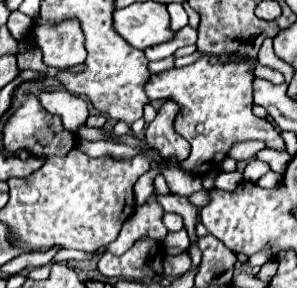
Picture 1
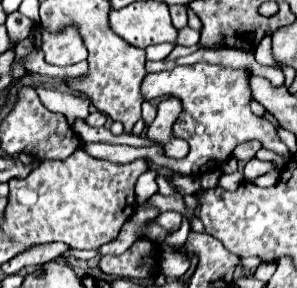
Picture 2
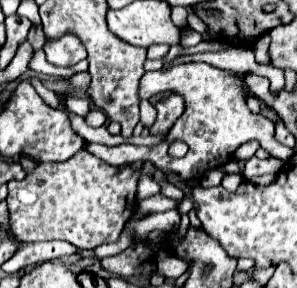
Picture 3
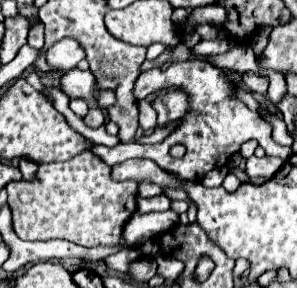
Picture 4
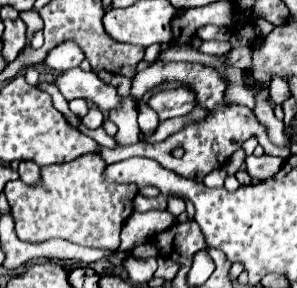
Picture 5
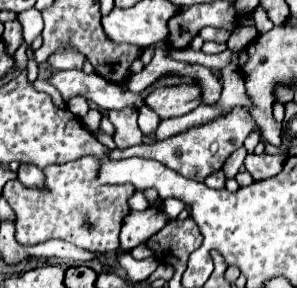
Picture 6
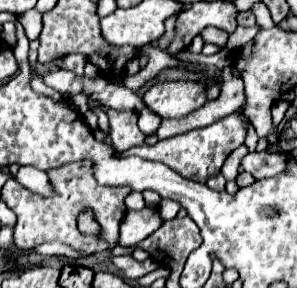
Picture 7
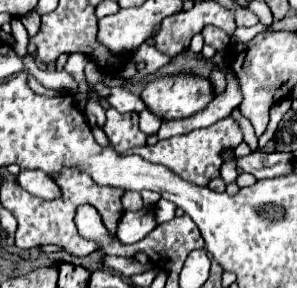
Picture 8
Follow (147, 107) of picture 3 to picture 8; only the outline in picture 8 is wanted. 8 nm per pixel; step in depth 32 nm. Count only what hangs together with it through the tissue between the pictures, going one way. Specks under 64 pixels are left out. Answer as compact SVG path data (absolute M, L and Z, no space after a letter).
M148 108L144 110L144 112L140 112L140 130L144 132L144 134L156 134L158 132L158 128L160 128L160 118L156 116L156 114L152 114Z

